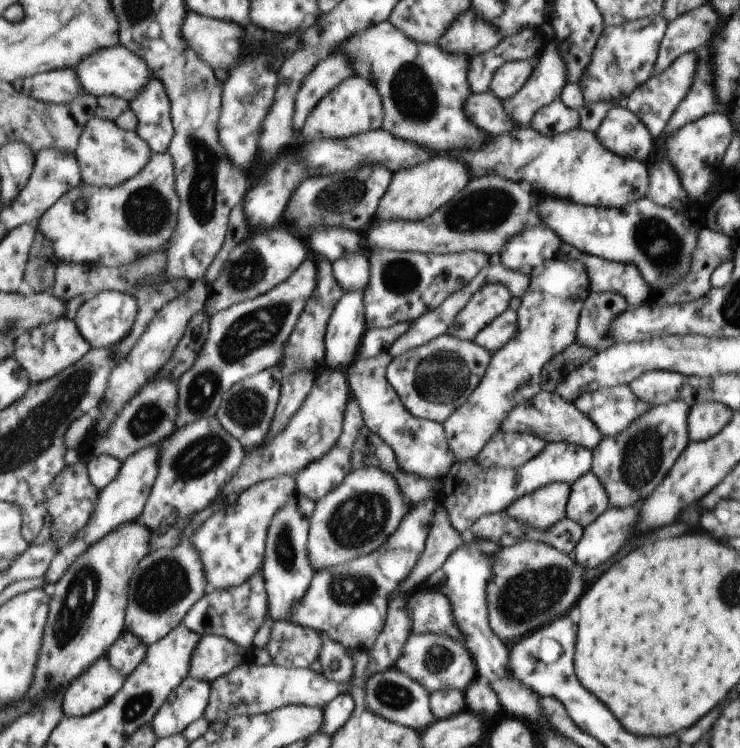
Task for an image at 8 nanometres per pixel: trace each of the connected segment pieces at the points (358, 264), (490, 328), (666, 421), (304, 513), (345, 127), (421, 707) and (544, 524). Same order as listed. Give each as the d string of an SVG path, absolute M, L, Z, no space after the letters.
M349 253L333 262L334 279L345 293L363 291L367 286L370 264L367 254Z
M507 308L505 312L485 326L473 341L492 354L501 348L515 334L515 331L516 312Z
M669 401L666 405L652 406L647 413L631 423L627 430L616 434L614 437L603 437L598 442L598 446L591 450L593 464L590 466L590 471L604 488L611 507L623 508L637 505L661 484L663 476L669 472L669 468L673 468L674 462L689 444L687 421L689 421L689 407L686 403Z
M293 492L289 501L271 517L267 552L262 566L262 575L268 592L269 613L273 621L289 621L292 606L302 597L314 576L310 559L306 553L309 540L309 518L314 512L314 502L305 495Z
M351 75L337 86L334 86L310 110L310 114L298 135L302 139L309 141L315 138L342 139L353 137L365 131L379 129L383 117L382 103L378 95L377 85L371 82L367 76Z
M395 666L369 676L365 701L366 706L376 715L417 732L429 728L435 721L434 713L429 712L430 706L427 706L427 690L411 677L398 671Z
M553 481L519 497L503 511L528 527L537 530L549 529L566 516L565 505L569 494L569 484Z

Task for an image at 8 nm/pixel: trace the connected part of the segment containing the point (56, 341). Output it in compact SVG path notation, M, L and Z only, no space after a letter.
M63 317L49 324L21 332L16 338L14 357L23 370L30 374L33 382L42 383L57 377L59 373L77 364L90 353L92 348L73 318Z

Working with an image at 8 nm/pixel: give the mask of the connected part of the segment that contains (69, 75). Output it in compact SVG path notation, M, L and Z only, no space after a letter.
M71 67L17 78L12 86L27 97L53 105L73 102L85 92L77 71Z

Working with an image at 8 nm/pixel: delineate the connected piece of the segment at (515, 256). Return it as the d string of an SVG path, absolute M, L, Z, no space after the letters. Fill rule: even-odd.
M527 228L504 244L504 249L499 254L500 260L505 268L512 271L518 271L523 266L535 268L556 258L555 252L560 249L561 242L549 228Z

